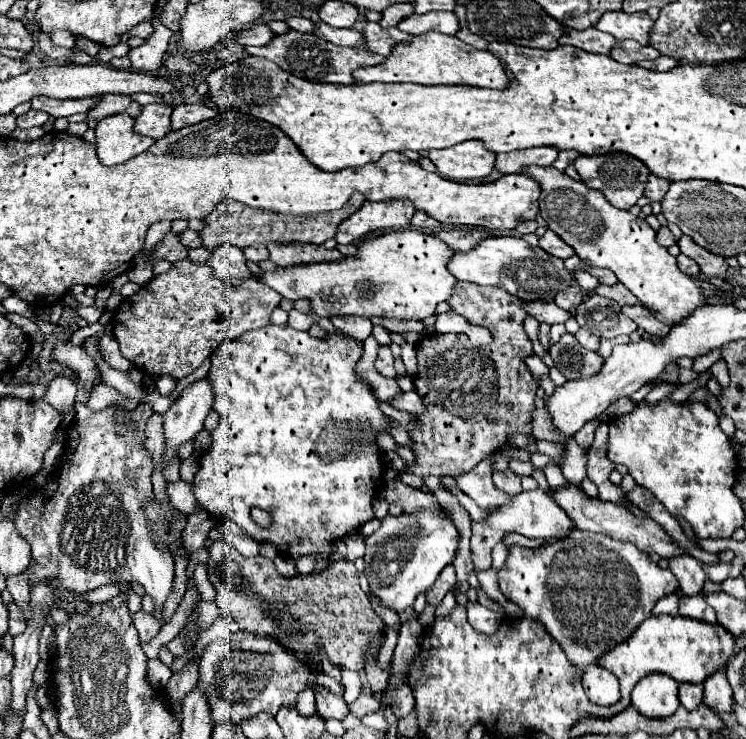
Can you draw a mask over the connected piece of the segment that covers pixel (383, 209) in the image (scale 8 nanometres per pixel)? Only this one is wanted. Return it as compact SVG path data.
M365 201L365 205L351 217L341 221L335 233L337 243L355 243L363 235L375 229L401 229L409 227L415 215L415 205L411 201Z

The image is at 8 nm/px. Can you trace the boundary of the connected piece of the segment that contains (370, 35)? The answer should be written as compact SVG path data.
M371 21L363 27L363 37L365 37L365 49L379 55L389 55L393 45L411 39L411 35L399 31L397 27L383 29L379 23L371 23Z

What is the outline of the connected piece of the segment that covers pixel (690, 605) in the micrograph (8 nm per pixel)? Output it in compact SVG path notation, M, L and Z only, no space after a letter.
M683 595L681 601L679 601L679 615L691 617L691 619L697 619L697 621L703 621L703 623L715 623L715 613L705 603L703 595L695 595L695 597Z

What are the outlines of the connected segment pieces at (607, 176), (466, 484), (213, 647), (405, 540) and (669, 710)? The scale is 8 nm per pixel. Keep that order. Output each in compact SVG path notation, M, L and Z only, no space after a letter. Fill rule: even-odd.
M609 153L609 155L599 155L599 157L577 157L573 161L581 181L591 187L597 189L605 195L605 199L609 203L613 203L617 209L631 209L637 199L643 195L643 189L647 185L647 177L649 177L649 169L635 157L625 155L625 153Z
M483 459L471 471L457 475L457 487L469 495L481 509L495 509L505 503L505 495L491 481L491 461Z
M233 633L227 639L213 641L205 647L199 661L199 689L207 695L211 705L211 717L215 723L241 721L265 711L275 715L279 707L295 707L299 691L307 689L315 681L317 673L271 637L259 637L249 633Z
M421 509L421 513L401 513L399 517L387 515L381 521L381 527L367 537L365 543L367 551L363 559L371 591L383 605L393 611L403 611L415 603L419 593L429 591L445 565L453 563L459 549L459 531L447 509L441 509L441 513Z
M647 675L635 685L631 705L649 719L671 717L679 707L677 687L677 681L673 681L671 677Z

